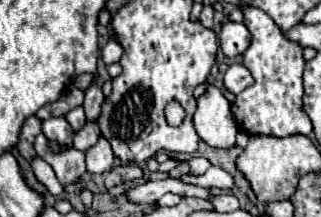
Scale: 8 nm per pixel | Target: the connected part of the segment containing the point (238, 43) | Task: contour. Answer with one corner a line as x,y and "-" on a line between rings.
232,21
224,23
218,39
226,57
242,55
250,47
250,31
246,29
244,23
232,23

